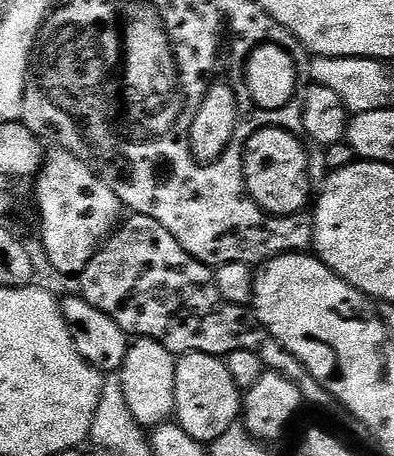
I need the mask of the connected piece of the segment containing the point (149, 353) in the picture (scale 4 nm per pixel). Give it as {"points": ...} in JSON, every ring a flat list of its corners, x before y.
{"points":[[141,337,128,344,125,363,118,374,124,388,126,406,144,430,154,430,155,426,168,424,172,420,175,411,176,360,176,354,151,339]]}

